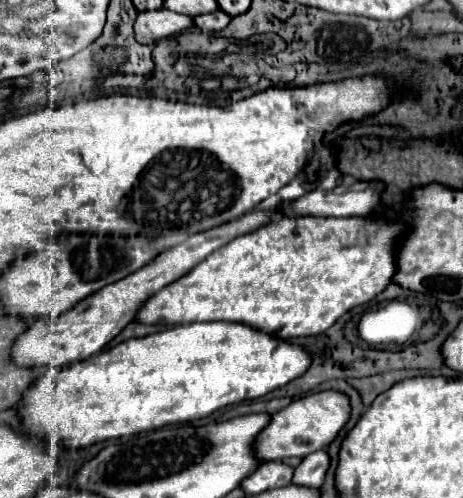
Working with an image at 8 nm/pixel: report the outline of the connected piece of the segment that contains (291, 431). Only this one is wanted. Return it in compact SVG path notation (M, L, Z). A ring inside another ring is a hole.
M325 390L325 392L317 392L311 396L293 400L287 408L283 408L281 412L275 412L269 426L259 434L257 446L255 446L257 456L269 462L269 460L281 460L289 456L305 458L311 452L323 450L337 438L341 428L347 424L349 414L351 414L349 398L337 390Z

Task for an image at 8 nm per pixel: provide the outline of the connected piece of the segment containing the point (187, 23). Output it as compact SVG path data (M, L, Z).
M167 8L139 12L135 20L135 38L141 44L155 44L157 40L181 34L193 26L193 18L171 12Z

